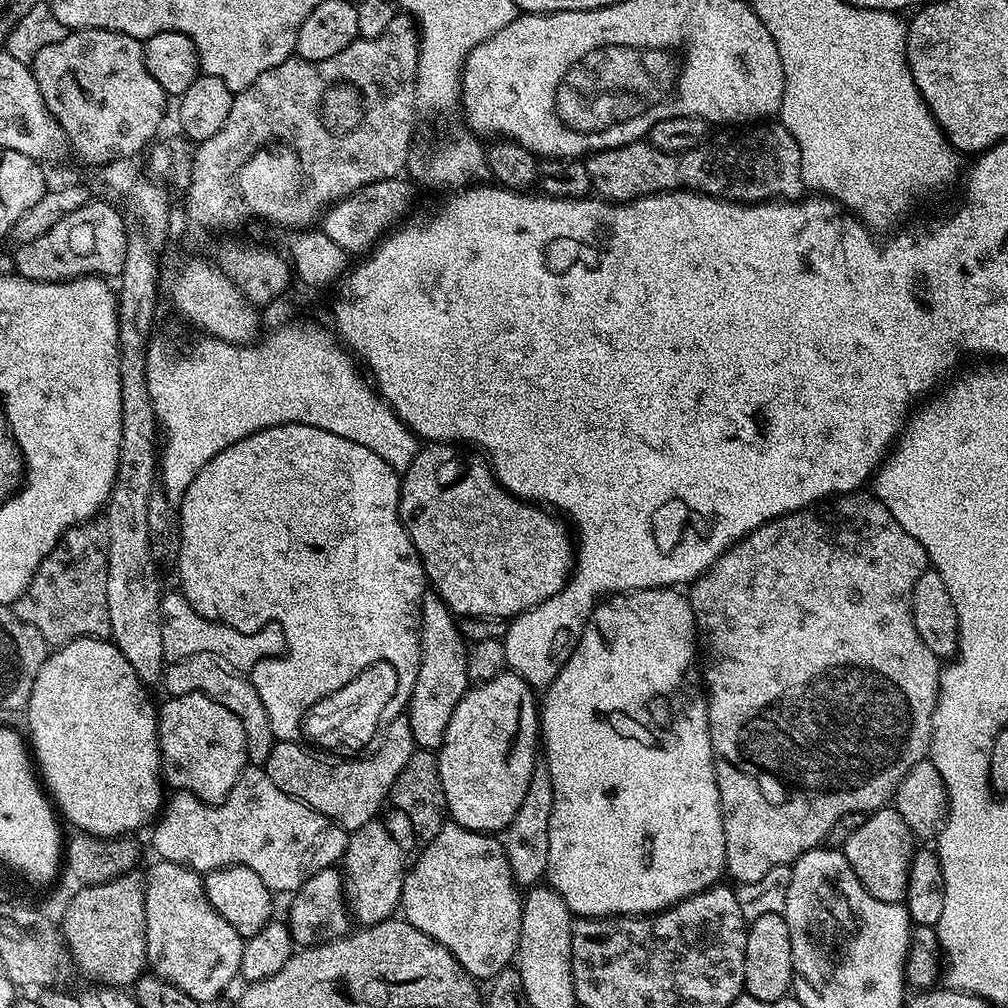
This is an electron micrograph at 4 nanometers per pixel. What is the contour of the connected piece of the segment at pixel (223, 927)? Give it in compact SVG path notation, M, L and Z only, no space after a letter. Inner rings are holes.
M157 859L155 863L144 876L147 967L166 982L178 986L178 990L190 994L190 998L197 1000L201 1006L208 1006L211 1000L223 994L224 987L232 979L240 976L245 937L240 936L238 930L234 930L234 926L230 926L230 922L226 922L226 918L214 910L214 906L210 906L201 873L195 868L169 860Z

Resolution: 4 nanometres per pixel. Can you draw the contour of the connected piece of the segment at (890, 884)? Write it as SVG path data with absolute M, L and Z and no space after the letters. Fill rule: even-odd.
M885 806L865 815L862 826L858 826L858 830L854 830L850 838L846 838L842 851L858 882L862 882L862 886L866 886L866 890L874 894L878 902L898 904L906 894L914 851L912 843L912 831L910 826L906 826L906 822L902 822L902 814L898 814L895 807Z

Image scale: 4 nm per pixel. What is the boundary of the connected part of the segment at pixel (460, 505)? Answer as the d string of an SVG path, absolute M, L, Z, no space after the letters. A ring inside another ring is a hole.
M432 442L421 447L416 453L414 462L402 473L400 481L400 520L404 523L417 554L420 555L420 565L424 567L427 583L446 602L446 606L460 618L515 618L521 612L529 612L534 606L546 602L554 594L558 594L568 583L574 567L574 536L569 525L559 515L545 510L529 501L512 496L496 480L492 466L483 455L471 456L471 451L457 446L452 442Z

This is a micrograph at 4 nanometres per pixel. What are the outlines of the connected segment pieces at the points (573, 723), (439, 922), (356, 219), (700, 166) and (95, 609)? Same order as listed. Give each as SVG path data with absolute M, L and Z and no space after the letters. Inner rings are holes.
M675 587L671 588L639 588L637 592L622 592L609 595L601 599L593 607L592 617L588 620L588 625L584 627L576 648L570 654L570 658L558 670L554 682L550 682L548 687L543 689L542 699L538 704L538 736L542 741L542 760L550 774L550 782L554 786L554 806L550 810L550 858L548 859L548 871L546 873L546 884L558 893L562 902L572 912L573 917L583 918L594 916L603 918L605 916L651 916L653 912L660 912L663 908L673 908L678 902L690 898L699 892L705 892L707 888L721 883L720 875L725 875L726 869L726 834L722 826L722 814L720 813L720 795L716 785L716 771L712 761L712 747L710 746L710 726L708 725L708 702L705 689L702 687L702 676L698 671L698 633L696 631L696 619L692 613L692 608L688 604L687 595L680 596Z
M445 822L442 830L438 830L438 834L421 848L424 849L420 857L413 864L411 861L404 877L400 899L403 919L422 930L422 934L430 934L434 942L446 946L446 950L450 950L450 954L454 954L454 958L458 958L462 967L477 981L491 981L493 976L513 963L522 922L522 896L512 879L503 843L487 832L475 832L461 824Z
M400 176L360 187L325 209L320 218L321 231L351 255L369 253L392 226L390 224L407 210L414 196L413 189L413 183Z
M752 122L735 130L724 130L721 136L709 135L698 146L685 152L663 152L644 140L635 140L626 146L607 148L601 152L591 153L584 160L586 170L592 179L592 192L599 199L609 202L634 200L637 196L650 196L653 192L674 192L687 190L702 192L705 196L716 196L719 200L737 202L793 202L805 195L802 178L802 158L794 134L786 130L779 122Z
M103 519L85 520L83 524L75 524L66 529L50 550L50 554L46 554L46 558L40 561L38 570L30 578L26 590L17 598L14 605L16 616L22 618L22 622L34 626L34 630L38 630L38 634L42 634L42 638L50 646L68 644L72 640L81 640L84 636L111 637L110 610L106 606L109 546L108 525Z

